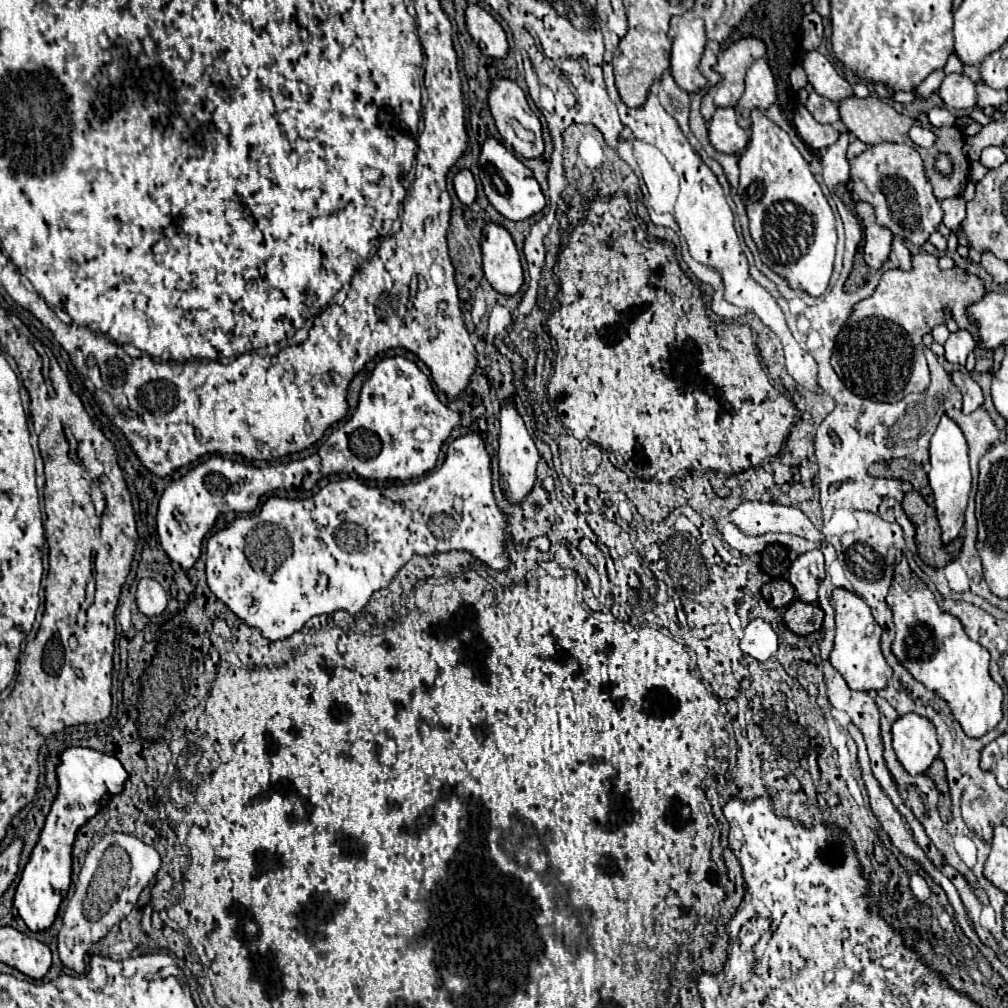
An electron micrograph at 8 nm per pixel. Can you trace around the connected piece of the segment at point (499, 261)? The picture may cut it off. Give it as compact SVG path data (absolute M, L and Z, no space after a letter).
M498 223L484 225L482 255L484 275L488 283L504 295L514 295L524 281L522 263L512 235L502 225Z

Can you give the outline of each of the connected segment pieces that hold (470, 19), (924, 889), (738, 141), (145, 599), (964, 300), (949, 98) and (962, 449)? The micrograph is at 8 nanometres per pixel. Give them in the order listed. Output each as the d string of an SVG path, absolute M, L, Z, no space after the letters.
M478 5L466 7L466 27L472 35L472 41L482 49L488 57L504 57L508 51L506 33L498 21L490 13L486 13Z
M914 873L914 875L912 875L912 879L910 879L910 889L912 889L912 893L914 893L916 903L926 905L928 897L930 897L930 889L928 889L926 881L924 881L924 879L922 879L918 873Z
M718 107L708 123L708 139L720 153L738 155L748 143L746 131L736 123L732 107Z
M142 579L138 583L136 603L138 603L140 613L144 613L148 617L158 617L166 609L166 591L162 589L162 585L158 581Z
M918 253L912 257L910 271L884 271L876 291L854 305L846 325L836 337L830 361L832 369L846 389L864 399L896 403L908 393L922 393L930 385L922 337L930 333L934 325L944 323L946 307L960 323L960 329L968 329L976 335L976 327L966 317L966 307L980 301L982 295L984 285L978 277L966 275L956 267L942 271L936 257Z
M946 75L946 79L942 81L940 89L938 89L940 99L944 101L946 109L972 109L976 105L976 91L974 91L974 83L970 81L968 75Z
M942 415L938 429L932 435L930 441L930 471L928 471L930 487L934 493L934 505L938 523L942 529L942 543L948 545L960 535L960 529L964 525L964 511L968 505L968 493L972 487L972 475L968 467L968 447L966 439L960 431L960 427L946 415Z

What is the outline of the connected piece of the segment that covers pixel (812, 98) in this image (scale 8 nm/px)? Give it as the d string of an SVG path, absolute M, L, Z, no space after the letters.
M814 91L808 95L806 109L810 111L810 115L812 115L818 123L836 123L836 121L840 119L838 107L836 107L832 101L820 97L820 95L814 93Z

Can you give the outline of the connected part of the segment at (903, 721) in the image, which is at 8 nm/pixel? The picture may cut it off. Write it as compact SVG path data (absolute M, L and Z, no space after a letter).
M916 713L902 715L894 721L892 747L898 761L910 775L924 773L940 751L934 725Z

